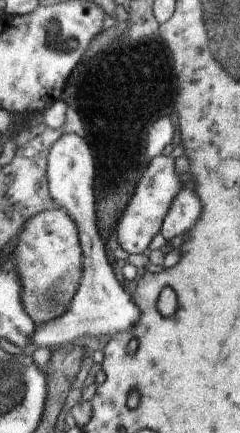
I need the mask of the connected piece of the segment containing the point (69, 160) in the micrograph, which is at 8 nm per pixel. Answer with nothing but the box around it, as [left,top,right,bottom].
[30,133,139,347]

